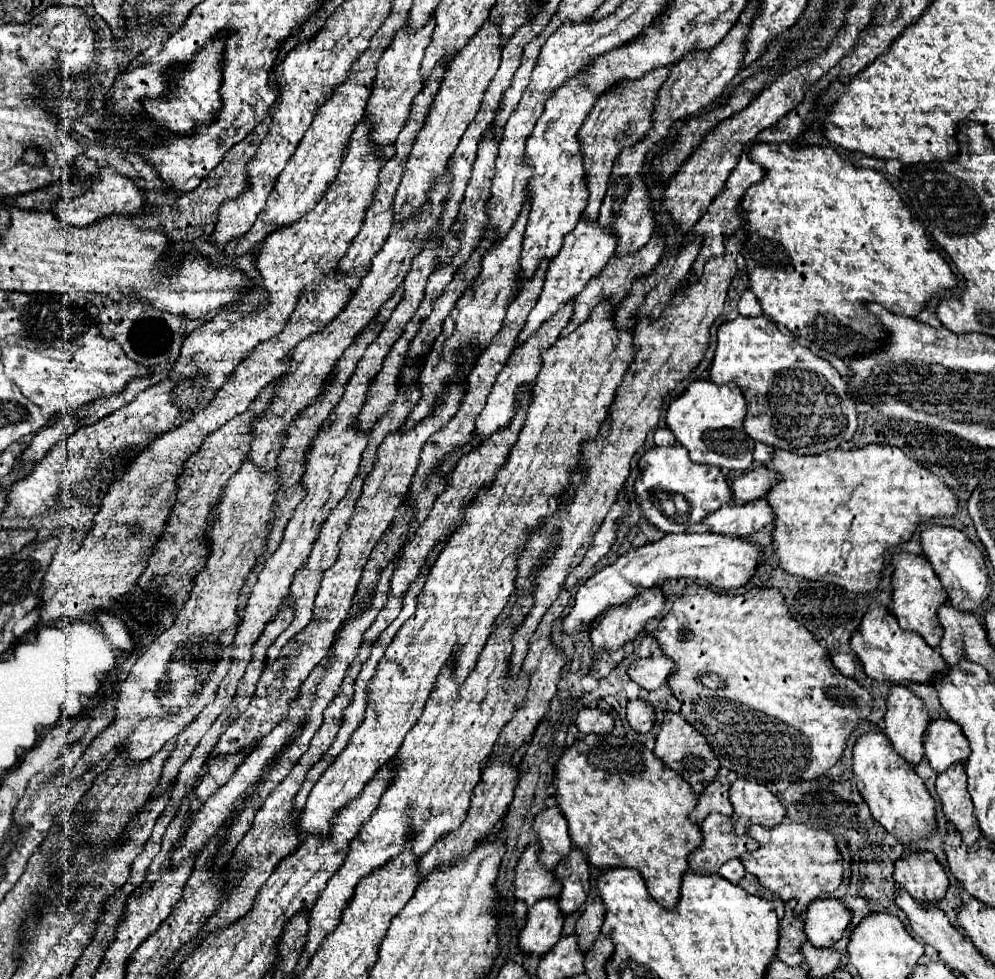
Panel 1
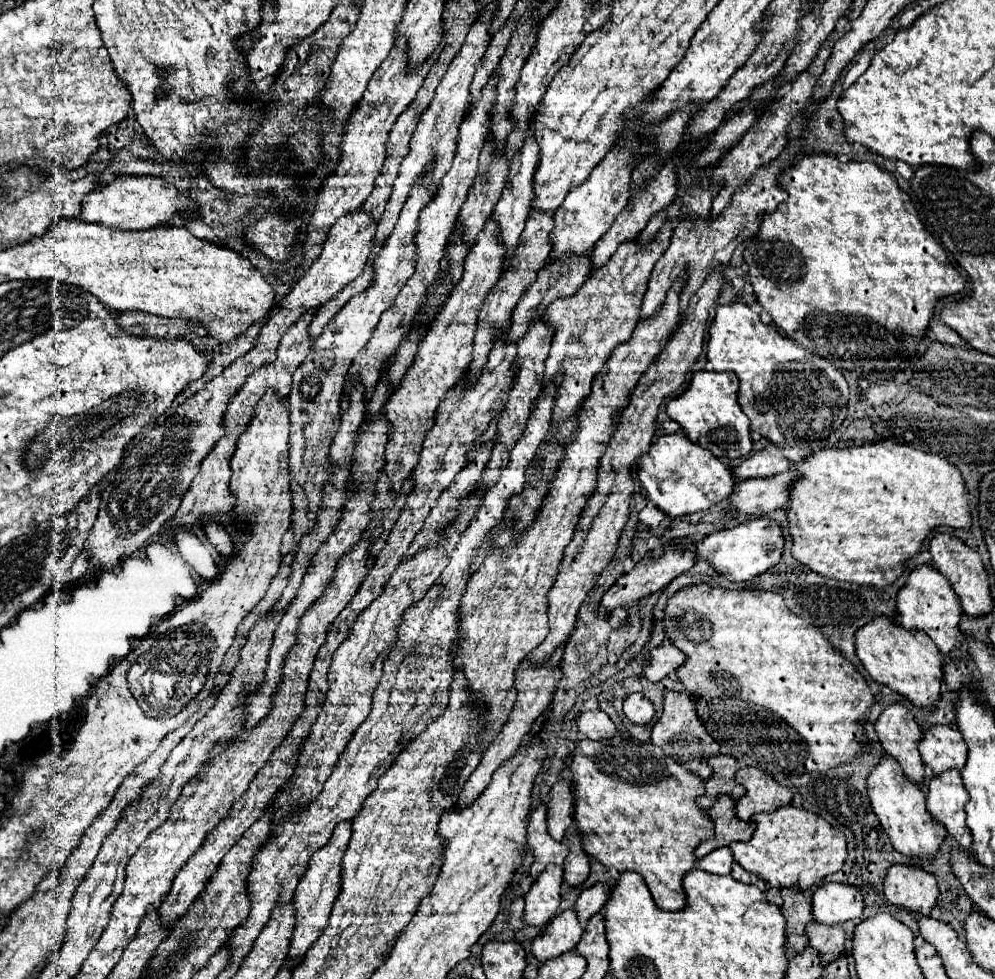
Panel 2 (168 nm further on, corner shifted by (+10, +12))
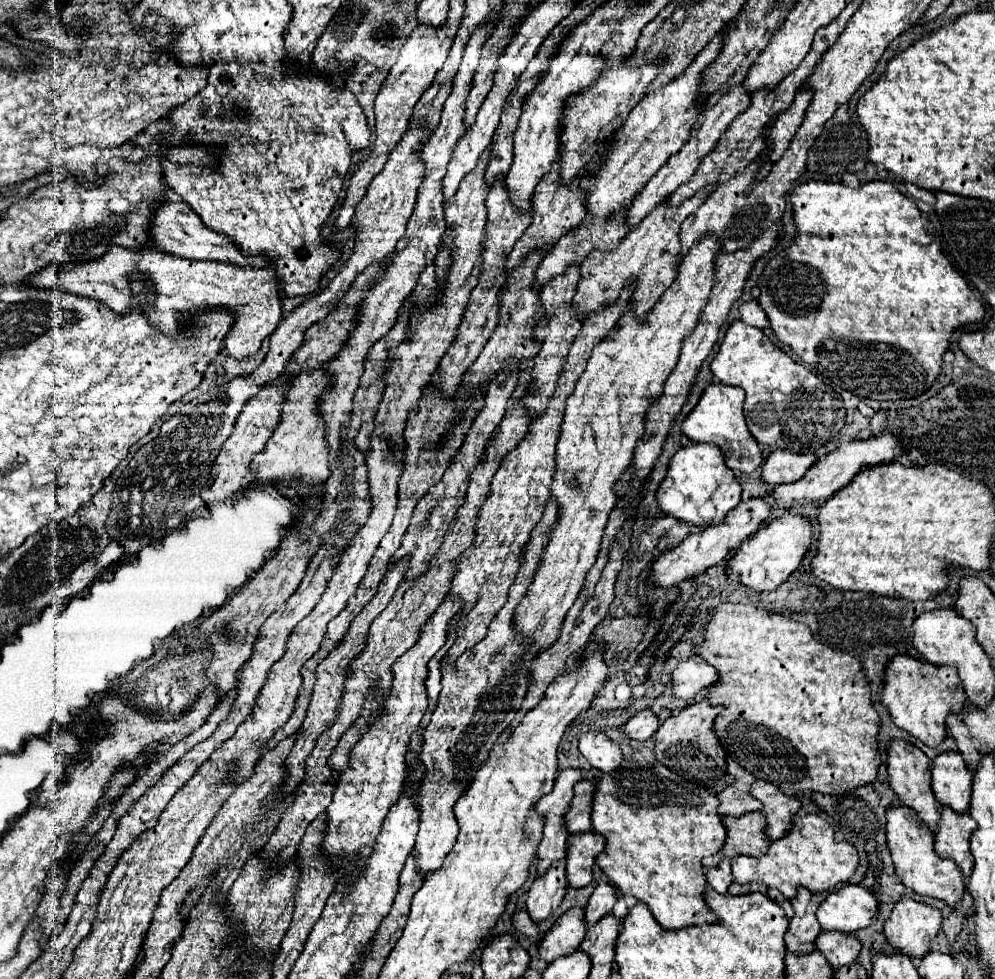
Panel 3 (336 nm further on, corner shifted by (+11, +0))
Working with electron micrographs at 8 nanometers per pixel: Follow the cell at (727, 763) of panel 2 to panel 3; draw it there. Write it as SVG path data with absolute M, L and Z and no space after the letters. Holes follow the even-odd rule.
M732 763L730 765L730 773L736 777L736 781L732 785L728 785L720 795L720 807L718 813L722 817L726 815L746 815L752 811L762 811L762 803L756 801L750 795L750 785L756 781L756 777L748 771L744 771L740 765Z

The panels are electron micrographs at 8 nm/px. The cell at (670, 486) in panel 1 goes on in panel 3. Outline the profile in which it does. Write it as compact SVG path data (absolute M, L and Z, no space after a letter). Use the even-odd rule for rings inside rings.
M688 445L670 459L668 475L656 493L656 501L666 515L674 515L688 525L708 527L712 523L720 523L724 515L740 503L740 495L742 485L736 481L732 469L726 467L720 447Z

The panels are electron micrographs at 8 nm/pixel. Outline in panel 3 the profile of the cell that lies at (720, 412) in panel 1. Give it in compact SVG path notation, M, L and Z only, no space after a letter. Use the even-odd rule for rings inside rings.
M712 383L704 389L698 405L692 413L682 421L682 433L694 443L714 443L724 451L726 465L738 473L752 473L762 465L762 451L746 427L742 405L744 405L744 389L730 387L722 383Z

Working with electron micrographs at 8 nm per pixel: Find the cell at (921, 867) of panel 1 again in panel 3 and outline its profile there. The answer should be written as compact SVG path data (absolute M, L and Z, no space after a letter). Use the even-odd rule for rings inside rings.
M900 897L884 923L884 935L894 951L912 959L922 959L938 935L942 915L936 907Z

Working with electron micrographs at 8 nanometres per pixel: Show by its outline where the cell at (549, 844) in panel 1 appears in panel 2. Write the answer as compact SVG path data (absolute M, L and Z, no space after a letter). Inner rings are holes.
M557 781L547 799L547 831L553 839L561 841L565 829L573 823L573 797L571 797L571 781Z

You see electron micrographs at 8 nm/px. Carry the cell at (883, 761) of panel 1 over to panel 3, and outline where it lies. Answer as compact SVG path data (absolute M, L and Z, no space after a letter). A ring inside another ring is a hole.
M900 805L900 807L890 807L886 811L888 817L888 847L894 859L894 867L896 867L896 875L900 877L900 881L912 889L914 893L922 895L922 897L934 897L940 899L944 903L948 903L950 907L958 909L962 903L962 895L964 895L964 875L962 871L958 871L956 863L952 863L952 859L940 859L934 851L934 833L928 831L920 817Z

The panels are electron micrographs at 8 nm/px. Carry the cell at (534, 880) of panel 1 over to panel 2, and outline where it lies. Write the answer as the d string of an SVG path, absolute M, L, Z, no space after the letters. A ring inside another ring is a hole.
M541 803L529 817L529 827L527 827L527 845L531 849L531 853L535 853L535 861L531 865L531 879L537 879L545 867L551 865L563 865L565 857L567 857L567 847L553 841L551 835L547 833L545 827L545 803Z

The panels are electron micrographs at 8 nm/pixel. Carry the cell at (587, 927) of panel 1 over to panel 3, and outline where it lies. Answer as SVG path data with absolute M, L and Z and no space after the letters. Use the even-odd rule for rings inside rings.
M598 883L586 905L586 925L594 925L604 915L612 913L614 903L616 903L614 887L608 883Z

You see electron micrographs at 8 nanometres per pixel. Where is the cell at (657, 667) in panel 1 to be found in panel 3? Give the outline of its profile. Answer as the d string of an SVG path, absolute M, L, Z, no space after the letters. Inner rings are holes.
M696 657L696 659L688 659L688 663L680 663L680 667L676 667L676 671L672 675L672 691L682 699L694 699L696 695L706 695L706 689L716 685L716 681L718 681L718 671L704 659Z

